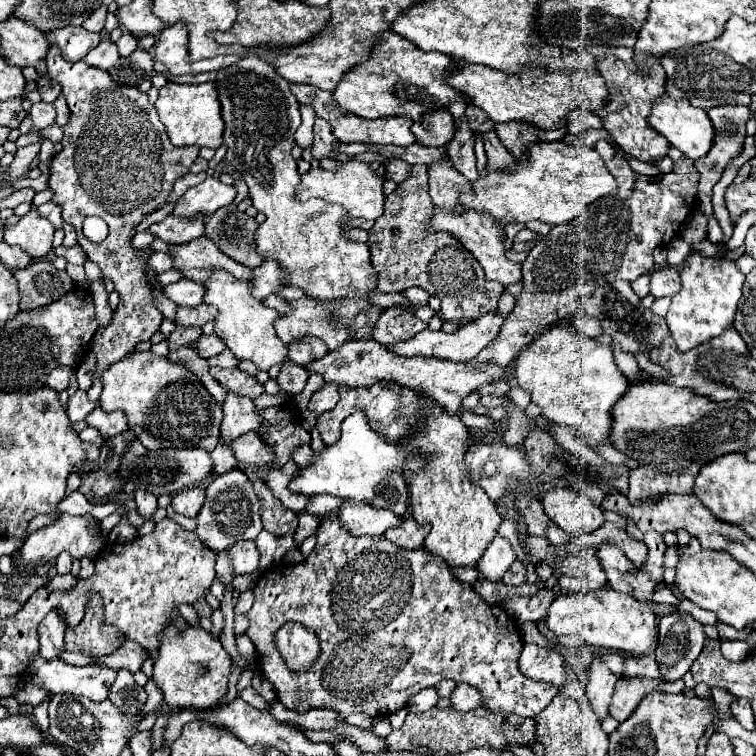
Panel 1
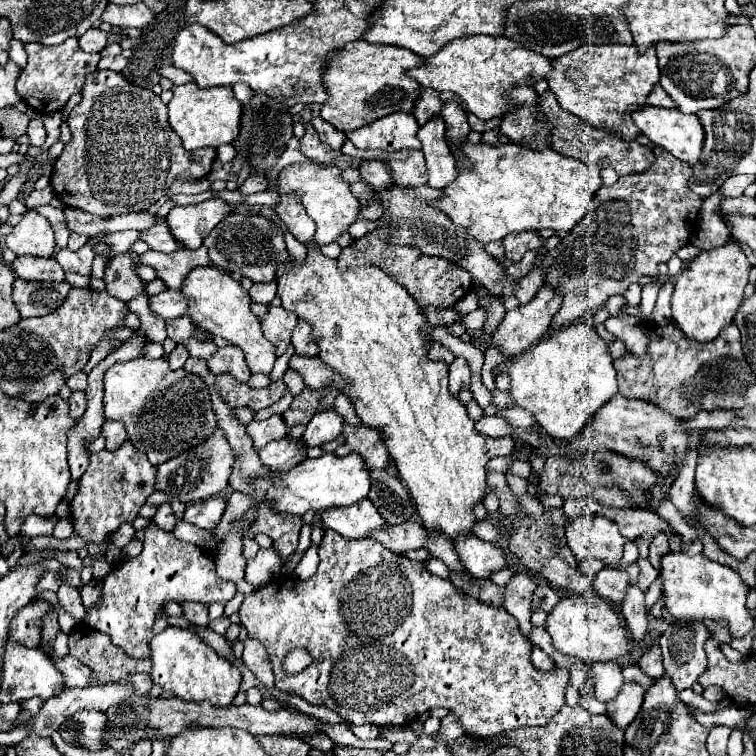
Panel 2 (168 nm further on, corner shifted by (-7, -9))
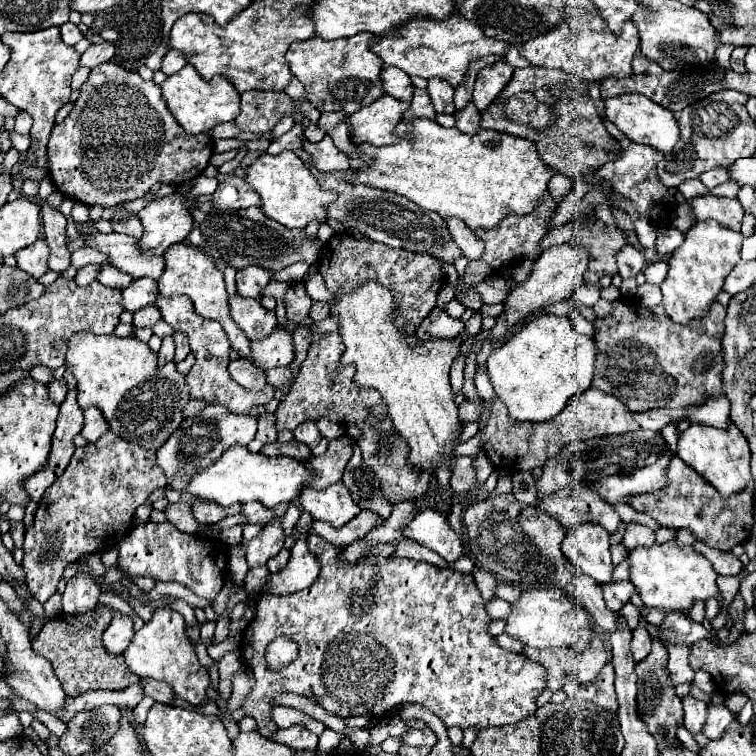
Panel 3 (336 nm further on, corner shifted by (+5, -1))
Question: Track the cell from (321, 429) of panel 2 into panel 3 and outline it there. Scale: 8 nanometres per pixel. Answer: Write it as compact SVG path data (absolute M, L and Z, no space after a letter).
M312 419L304 421L304 423L294 431L294 439L300 441L300 443L304 443L304 445L308 445L308 447L316 447L318 441L322 439L320 431L316 429L316 421L312 421Z

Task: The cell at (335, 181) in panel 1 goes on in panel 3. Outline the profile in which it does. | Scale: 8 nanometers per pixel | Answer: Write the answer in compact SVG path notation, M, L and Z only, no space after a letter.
M282 151L280 155L262 153L246 169L246 183L260 195L262 213L288 229L304 229L312 219L324 223L326 221L324 207L336 199L336 193L320 189L316 177L308 171L302 159L292 151Z

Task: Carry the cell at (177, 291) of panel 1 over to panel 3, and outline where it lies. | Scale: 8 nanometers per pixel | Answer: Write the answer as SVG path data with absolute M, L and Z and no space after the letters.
M134 279L126 289L122 289L122 307L130 313L152 305L156 299L158 285L152 279Z

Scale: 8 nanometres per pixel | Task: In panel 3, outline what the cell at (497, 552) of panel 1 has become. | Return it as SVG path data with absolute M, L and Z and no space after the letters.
M426 509L418 513L408 523L402 535L408 541L432 549L434 553L438 553L442 559L450 563L462 557L462 539L450 529L448 519L434 509Z

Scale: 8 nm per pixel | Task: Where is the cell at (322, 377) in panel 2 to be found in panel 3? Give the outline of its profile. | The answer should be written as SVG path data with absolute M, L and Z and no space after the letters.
M276 327L274 333L268 335L264 341L250 341L248 359L264 371L288 365L294 359L292 333L282 327Z

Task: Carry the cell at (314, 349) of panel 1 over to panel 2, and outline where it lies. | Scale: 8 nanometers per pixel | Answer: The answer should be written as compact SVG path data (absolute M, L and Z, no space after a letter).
M298 321L294 333L292 333L292 345L296 349L296 355L304 355L304 357L316 357L318 355L318 345L314 341L314 337L310 335L310 325L306 321Z

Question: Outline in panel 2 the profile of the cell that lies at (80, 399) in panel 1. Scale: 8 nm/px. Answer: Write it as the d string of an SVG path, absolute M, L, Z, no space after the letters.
M72 393L72 397L68 399L68 403L70 403L70 417L72 419L80 419L80 417L84 417L84 409L86 409L86 397L84 397L84 393Z

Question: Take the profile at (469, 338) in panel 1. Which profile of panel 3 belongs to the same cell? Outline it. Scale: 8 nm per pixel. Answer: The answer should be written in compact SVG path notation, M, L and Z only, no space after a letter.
M564 243L564 245L556 245L556 247L546 249L534 261L534 271L532 271L530 279L524 285L516 285L504 301L508 327L522 321L530 313L536 313L542 307L548 307L552 303L558 303L558 301L566 299L570 293L574 293L576 287L580 287L584 283L584 273L588 269L588 261L590 261L590 253L584 247L578 247L572 243Z

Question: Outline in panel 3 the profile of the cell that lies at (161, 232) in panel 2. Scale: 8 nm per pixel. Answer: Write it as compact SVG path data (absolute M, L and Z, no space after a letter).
M136 215L118 219L118 221L112 221L112 229L116 233L126 233L126 235L130 235L134 239L138 239L142 235L142 225L140 225L140 219Z

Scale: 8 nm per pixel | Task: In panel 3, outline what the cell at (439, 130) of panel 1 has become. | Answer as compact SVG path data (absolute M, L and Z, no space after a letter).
M382 67L380 71L382 75L382 85L384 85L384 91L400 101L410 101L412 99L412 83L410 83L410 77L396 69L396 67Z

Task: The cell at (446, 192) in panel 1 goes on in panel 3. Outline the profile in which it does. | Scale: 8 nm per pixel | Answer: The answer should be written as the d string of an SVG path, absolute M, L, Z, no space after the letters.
M414 87L414 95L412 95L412 101L410 101L410 107L404 113L404 119L416 119L416 117L434 119L434 115L436 115L436 111L434 111L434 107L430 103L428 91Z

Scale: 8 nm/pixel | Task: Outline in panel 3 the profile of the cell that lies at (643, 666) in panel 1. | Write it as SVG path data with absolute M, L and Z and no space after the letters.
M638 625L638 627L632 631L632 643L630 643L634 661L640 663L640 661L650 653L650 647L652 647L652 641L650 641L648 631L646 631L642 625Z

